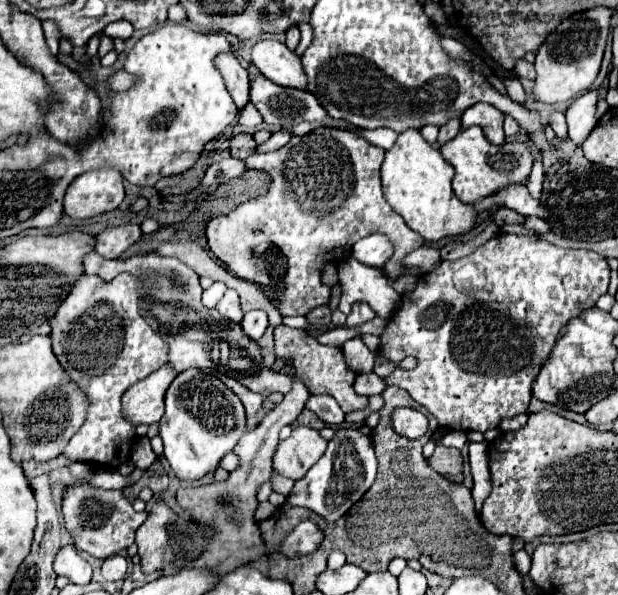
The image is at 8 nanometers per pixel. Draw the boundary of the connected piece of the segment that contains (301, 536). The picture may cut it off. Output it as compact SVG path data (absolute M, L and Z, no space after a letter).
M303 520L287 538L285 544L281 546L281 550L287 556L301 556L301 554L309 554L315 552L317 546L323 540L323 532L311 522L311 520Z

